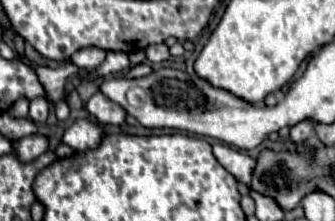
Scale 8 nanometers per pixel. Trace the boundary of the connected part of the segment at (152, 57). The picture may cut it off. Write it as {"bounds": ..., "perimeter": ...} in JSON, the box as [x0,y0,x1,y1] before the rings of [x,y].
{"bounds":[145,44,169,62],"perimeter":[[[153,44],[153,46],[149,46],[145,52],[147,52],[149,62],[163,62],[163,60],[169,60],[169,48],[167,48],[165,44]]]}

